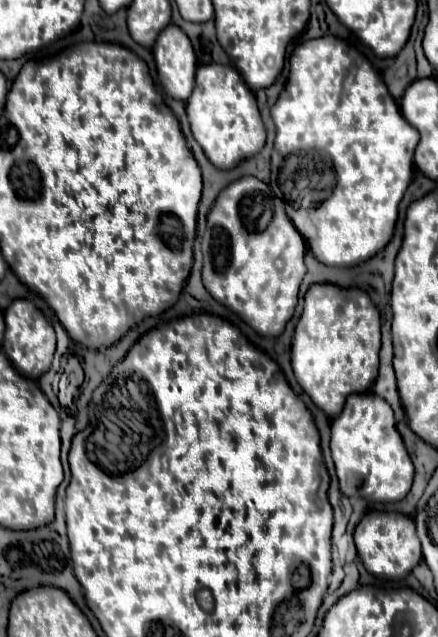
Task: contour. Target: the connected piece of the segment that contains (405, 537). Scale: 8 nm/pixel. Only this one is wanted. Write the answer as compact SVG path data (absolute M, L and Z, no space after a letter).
M367 512L355 528L355 546L357 546L359 558L361 558L363 566L367 568L367 572L371 572L375 576L383 574L389 578L403 578L413 570L413 566L417 566L421 562L421 544L417 542L417 532L415 532L413 520L399 512Z

